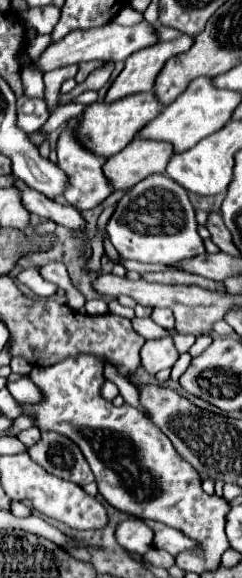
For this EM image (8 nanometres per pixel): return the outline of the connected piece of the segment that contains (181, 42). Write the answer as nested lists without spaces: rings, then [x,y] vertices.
[[[178,35],[172,41],[154,43],[146,49],[140,49],[138,53],[130,55],[122,73],[116,77],[112,87],[106,93],[106,101],[118,101],[132,93],[144,93],[154,89],[154,81],[158,73],[162,71],[164,63],[180,53],[186,53],[194,43],[194,37],[190,35]]]

